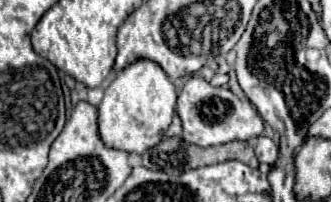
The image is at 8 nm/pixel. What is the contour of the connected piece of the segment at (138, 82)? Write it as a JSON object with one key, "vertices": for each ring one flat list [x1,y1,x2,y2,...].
{"vertices":[[139,58,117,72,117,76,105,88,103,102,99,104,99,132,101,140,109,148,121,148,135,154,145,154,149,148,157,146,175,114,177,88,163,68,149,60]]}

